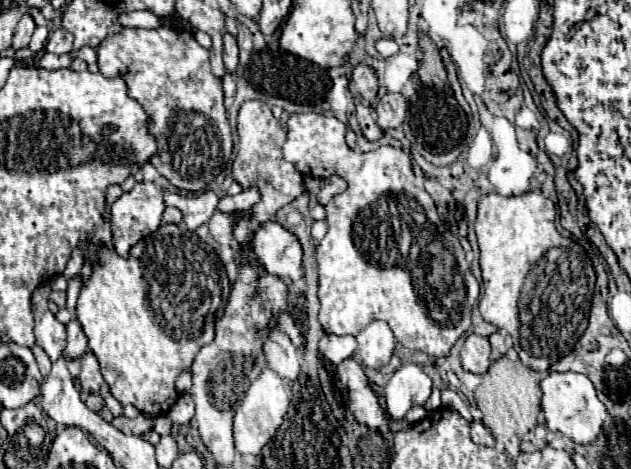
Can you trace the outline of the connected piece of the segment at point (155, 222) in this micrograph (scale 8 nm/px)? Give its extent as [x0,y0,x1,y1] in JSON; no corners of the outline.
[112,183,164,257]

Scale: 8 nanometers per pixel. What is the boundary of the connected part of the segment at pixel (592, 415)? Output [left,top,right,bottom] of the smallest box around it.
[542,371,606,443]

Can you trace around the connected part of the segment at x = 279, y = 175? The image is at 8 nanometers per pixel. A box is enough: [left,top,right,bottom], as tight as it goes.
[232,101,304,273]

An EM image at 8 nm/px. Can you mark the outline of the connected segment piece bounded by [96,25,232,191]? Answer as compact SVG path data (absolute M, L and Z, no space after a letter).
M162 25L158 29L122 29L120 33L106 37L96 47L96 55L100 73L104 77L124 77L128 85L128 95L136 99L148 113L148 133L160 145L160 151L150 157L150 165L178 189L206 189L206 185L220 175L232 155L232 133L222 103L222 81L210 69L208 49L200 47L190 31L176 31Z

